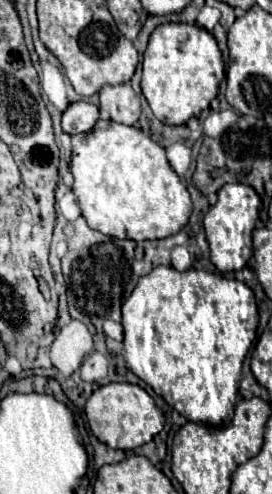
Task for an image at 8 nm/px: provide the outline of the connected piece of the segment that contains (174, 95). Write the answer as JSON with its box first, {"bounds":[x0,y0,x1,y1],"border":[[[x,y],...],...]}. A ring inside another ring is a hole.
{"bounds":[141,24,225,126],"border":[[[161,24],[153,30],[147,50],[143,54],[141,90],[147,98],[153,114],[163,124],[179,126],[191,118],[199,118],[203,110],[209,110],[209,104],[217,96],[219,84],[223,78],[225,78],[225,64],[221,58],[221,50],[209,32],[205,32],[203,28],[197,28],[197,26],[191,26],[191,24]]]}

